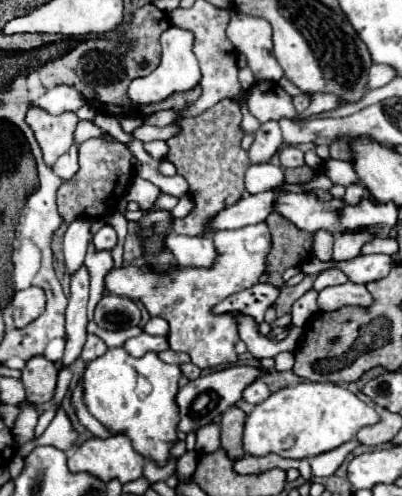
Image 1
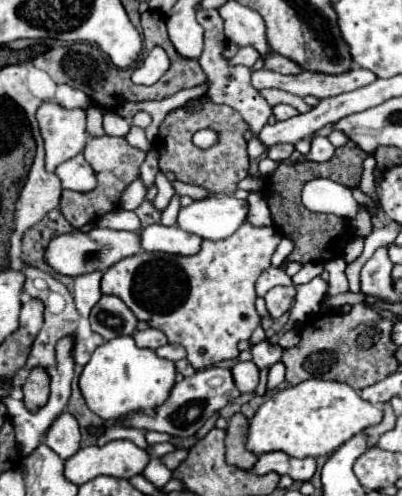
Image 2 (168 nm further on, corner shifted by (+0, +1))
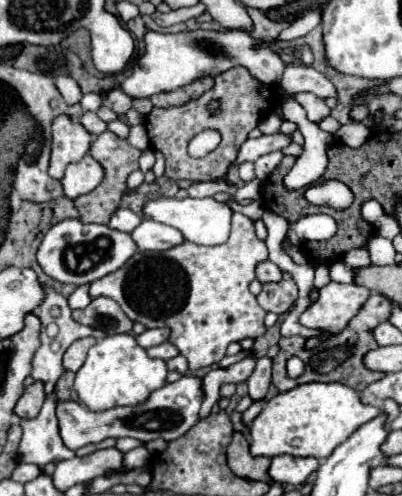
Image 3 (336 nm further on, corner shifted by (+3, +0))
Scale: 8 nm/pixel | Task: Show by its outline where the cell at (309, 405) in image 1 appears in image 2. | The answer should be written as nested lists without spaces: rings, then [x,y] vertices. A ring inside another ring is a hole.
[[[311,378],[289,386],[269,396],[249,422],[247,450],[261,456],[267,452],[281,450],[293,458],[325,456],[337,450],[343,442],[363,432],[365,428],[379,424],[383,418],[381,408],[359,398],[359,394],[343,384]]]

